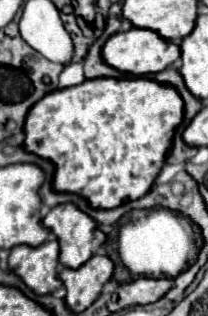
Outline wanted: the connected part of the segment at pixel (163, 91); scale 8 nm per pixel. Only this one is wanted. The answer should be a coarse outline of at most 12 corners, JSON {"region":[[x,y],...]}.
{"region":[[144,77],[28,111],[54,191],[114,209],[152,187],[184,103]]}

